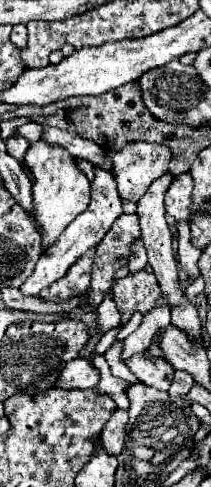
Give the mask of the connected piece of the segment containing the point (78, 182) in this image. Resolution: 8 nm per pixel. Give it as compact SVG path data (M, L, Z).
M36 141L26 151L24 161L34 175L34 211L36 221L44 229L42 245L46 249L50 247L50 243L54 243L54 239L58 239L58 235L66 229L70 221L74 221L82 211L86 211L86 205L90 201L90 181L78 169L76 159L60 145Z

